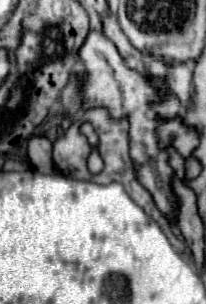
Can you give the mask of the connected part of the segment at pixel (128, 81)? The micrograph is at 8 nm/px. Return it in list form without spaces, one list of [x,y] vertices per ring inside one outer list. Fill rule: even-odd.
[[[90,31],[82,49],[80,49],[80,59],[86,65],[86,73],[88,79],[84,83],[84,95],[86,95],[86,103],[84,109],[90,107],[106,107],[110,109],[112,117],[130,117],[130,155],[136,163],[138,169],[138,179],[140,183],[154,195],[156,205],[164,211],[170,213],[174,209],[174,201],[172,201],[172,193],[168,189],[168,179],[170,179],[170,167],[168,167],[168,153],[158,153],[158,145],[154,145],[154,121],[150,121],[150,117],[154,117],[154,113],[150,113],[150,97],[158,97],[158,93],[154,93],[154,89],[150,89],[150,83],[146,77],[142,77],[140,73],[132,71],[130,67],[124,65],[116,45],[100,31]],[[148,157],[156,159],[156,171],[150,167]],[[158,179],[164,183],[164,189],[158,185]]]

